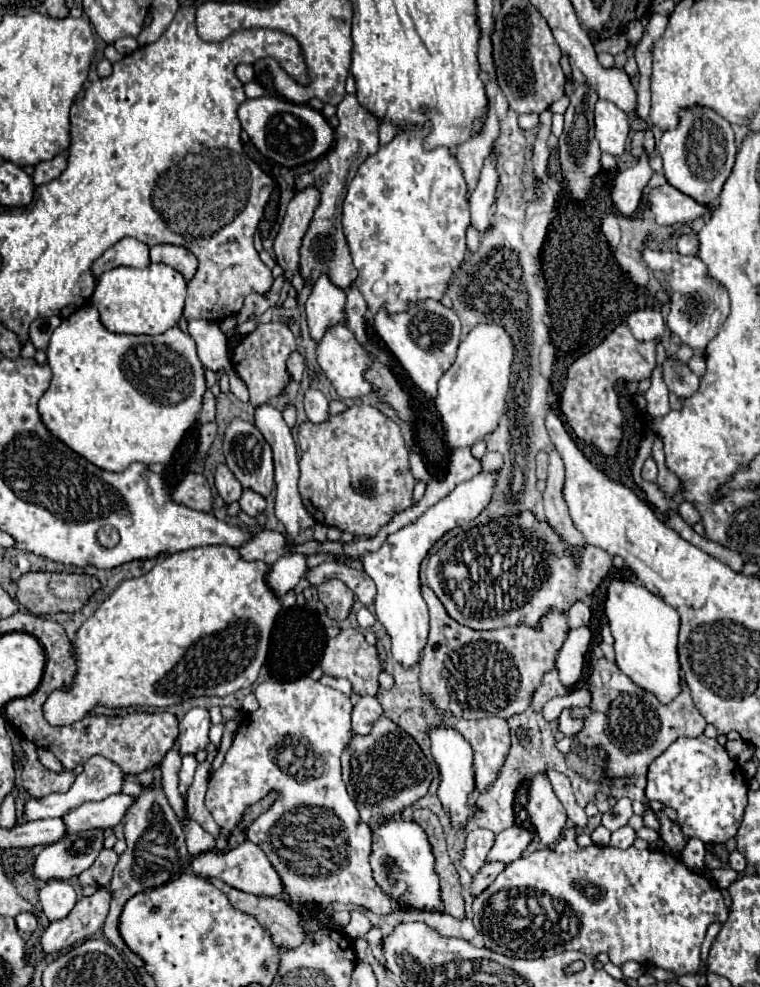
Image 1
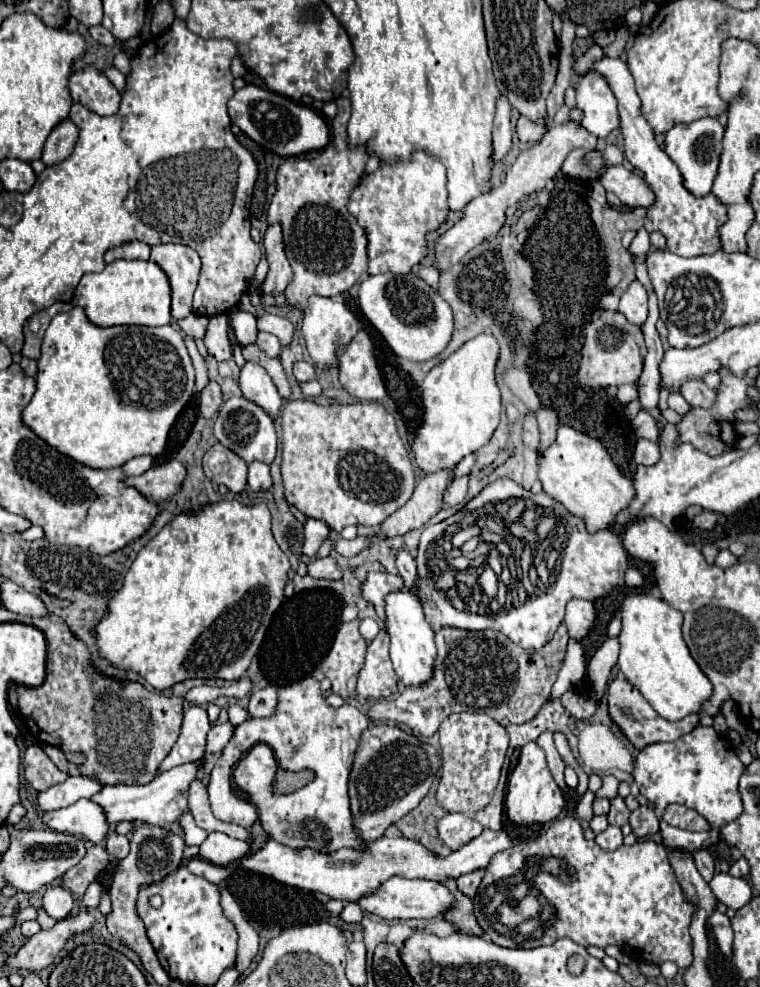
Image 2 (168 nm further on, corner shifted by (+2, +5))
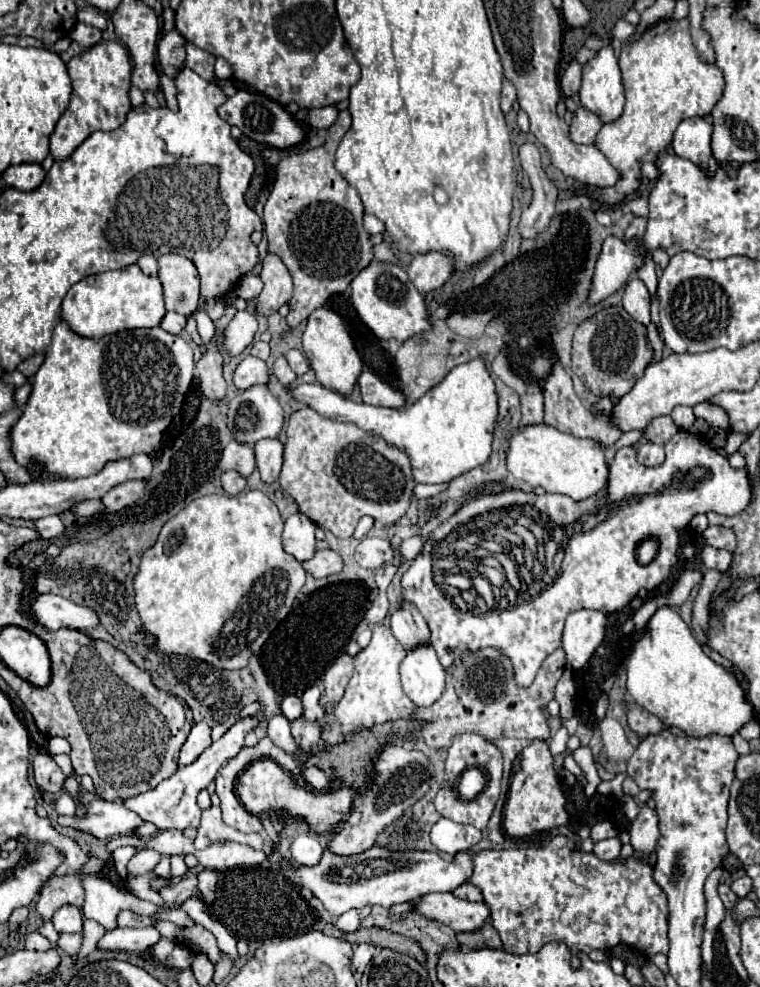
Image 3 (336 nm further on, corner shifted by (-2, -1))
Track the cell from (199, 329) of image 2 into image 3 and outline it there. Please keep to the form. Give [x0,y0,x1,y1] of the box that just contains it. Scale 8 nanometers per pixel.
[160,313,186,335]

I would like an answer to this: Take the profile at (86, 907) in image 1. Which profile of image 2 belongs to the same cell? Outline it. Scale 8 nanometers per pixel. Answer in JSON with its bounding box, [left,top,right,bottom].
[8,907,94,969]

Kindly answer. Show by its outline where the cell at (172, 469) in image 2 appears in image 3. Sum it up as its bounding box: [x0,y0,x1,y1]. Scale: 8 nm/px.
[102,481,144,511]

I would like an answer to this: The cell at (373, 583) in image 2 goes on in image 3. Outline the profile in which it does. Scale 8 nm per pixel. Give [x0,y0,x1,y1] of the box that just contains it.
[390,603,430,649]

